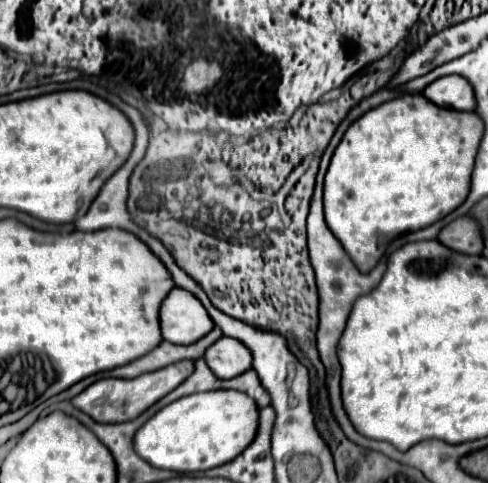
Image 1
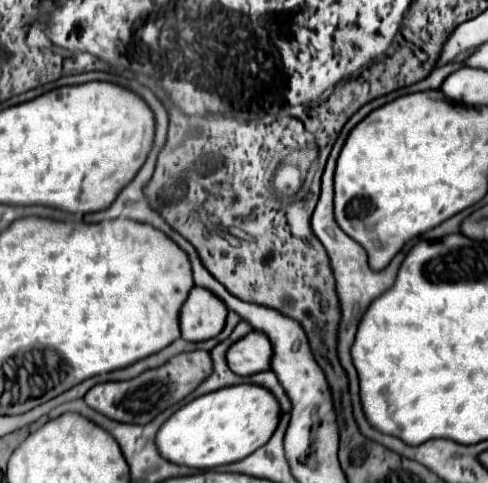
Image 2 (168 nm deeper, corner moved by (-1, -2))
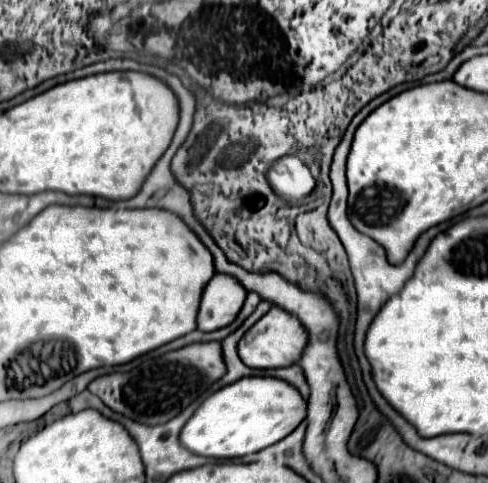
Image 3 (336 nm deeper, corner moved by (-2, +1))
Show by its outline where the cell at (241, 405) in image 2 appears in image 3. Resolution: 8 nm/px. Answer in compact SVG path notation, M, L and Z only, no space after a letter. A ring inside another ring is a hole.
M250 376L208 396L180 432L182 446L210 458L240 458L260 452L286 438L308 414L308 402L288 382L270 376Z

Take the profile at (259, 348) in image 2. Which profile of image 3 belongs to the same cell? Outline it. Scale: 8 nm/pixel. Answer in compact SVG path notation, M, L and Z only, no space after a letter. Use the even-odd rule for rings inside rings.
M272 306L268 314L264 314L242 336L238 344L238 354L242 362L250 368L286 368L286 366L296 364L296 360L302 358L302 350L306 348L306 342L308 342L308 330L302 326L302 322L294 314L278 306Z

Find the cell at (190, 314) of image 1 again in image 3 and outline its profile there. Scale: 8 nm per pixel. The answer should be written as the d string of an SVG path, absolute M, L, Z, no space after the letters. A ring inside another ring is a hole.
M214 274L202 294L198 330L210 332L228 326L240 312L248 290L230 274Z

